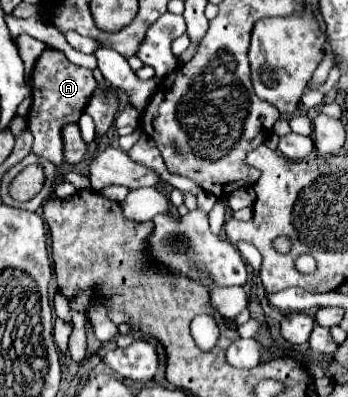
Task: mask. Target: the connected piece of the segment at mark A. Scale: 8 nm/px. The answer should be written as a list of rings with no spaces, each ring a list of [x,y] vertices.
[[[45,49],[33,69],[33,103],[27,115],[29,131],[33,133],[33,153],[49,159],[53,165],[63,163],[63,139],[61,129],[67,123],[77,123],[83,109],[93,95],[97,81],[89,69],[73,65],[61,51]]]

